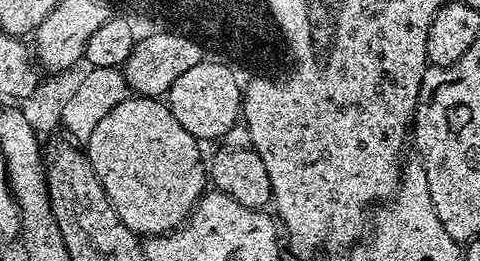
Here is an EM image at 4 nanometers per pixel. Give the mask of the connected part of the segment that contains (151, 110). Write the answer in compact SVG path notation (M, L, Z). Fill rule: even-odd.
M136 95L109 110L85 142L85 151L113 210L140 237L173 232L195 211L209 184L200 141L167 109L162 99Z

